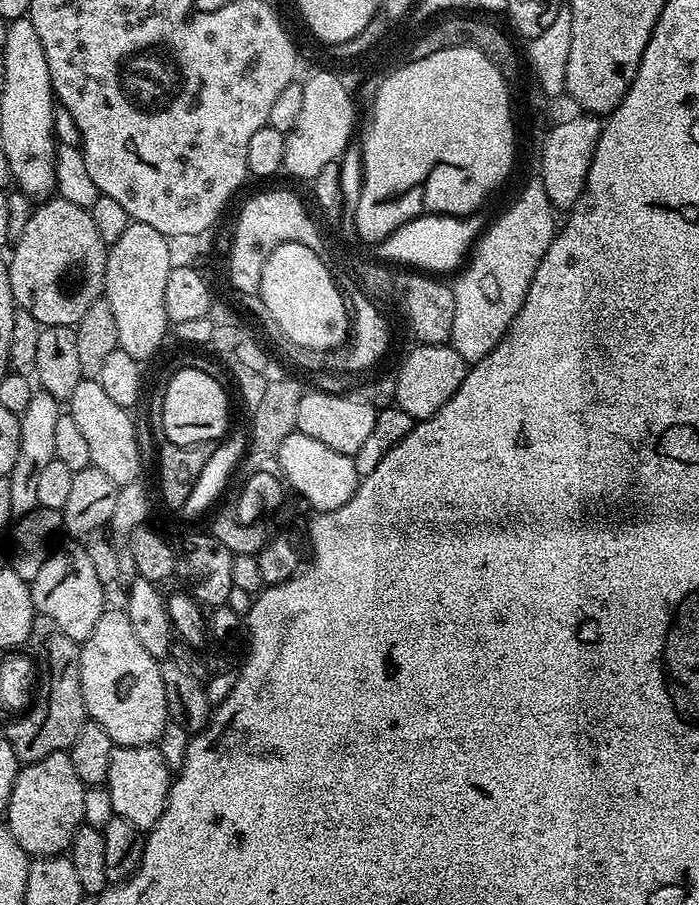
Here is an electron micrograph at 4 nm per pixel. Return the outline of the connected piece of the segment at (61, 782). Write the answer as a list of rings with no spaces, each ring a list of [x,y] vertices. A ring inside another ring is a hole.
[[[55,752],[33,764],[24,764],[10,794],[6,823],[10,834],[29,857],[58,856],[69,851],[75,832],[84,824],[82,794],[86,785],[74,774],[69,753]]]

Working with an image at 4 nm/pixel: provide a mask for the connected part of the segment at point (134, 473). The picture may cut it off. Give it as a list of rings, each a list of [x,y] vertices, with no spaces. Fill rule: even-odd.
[[[81,378],[78,386],[74,386],[74,394],[70,401],[70,414],[76,425],[82,429],[86,443],[90,449],[92,467],[102,470],[110,482],[118,486],[134,484],[140,477],[140,440],[136,437],[136,424],[132,421],[133,413],[129,409],[118,406],[102,390],[99,379]]]

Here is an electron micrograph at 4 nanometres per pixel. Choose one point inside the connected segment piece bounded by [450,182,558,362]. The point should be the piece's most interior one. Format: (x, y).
(492, 285)

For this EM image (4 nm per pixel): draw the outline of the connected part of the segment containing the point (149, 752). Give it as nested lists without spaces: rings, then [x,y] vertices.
[[[150,744],[137,748],[113,747],[106,781],[110,790],[112,811],[115,815],[128,819],[139,830],[150,830],[158,822],[168,801],[168,790],[172,781],[173,777],[159,747]]]

